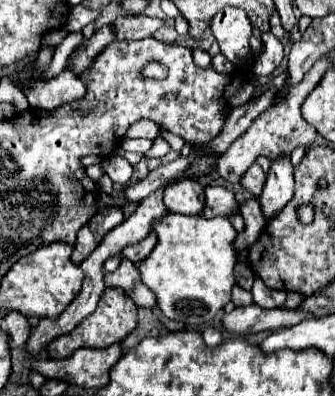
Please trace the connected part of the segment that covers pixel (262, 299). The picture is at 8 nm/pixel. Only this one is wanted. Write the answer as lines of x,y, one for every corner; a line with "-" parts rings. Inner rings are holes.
255,277
253,282
253,302
261,308
279,308
283,306
287,294
285,292
279,292
279,290
271,290
271,288
265,288
263,280
259,277

